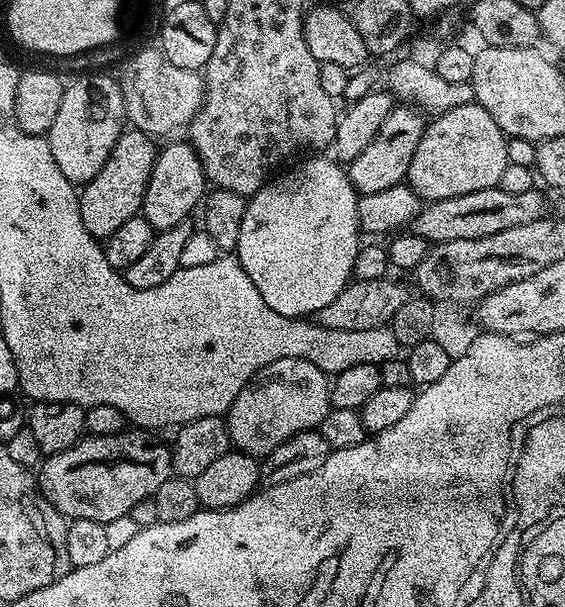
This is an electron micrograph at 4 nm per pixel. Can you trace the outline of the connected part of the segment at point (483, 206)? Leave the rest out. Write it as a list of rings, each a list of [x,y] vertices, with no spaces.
[[[496,187],[429,201],[411,220],[409,232],[421,235],[421,239],[431,245],[453,243],[453,239],[485,239],[485,235],[497,235],[497,231],[509,231],[509,227],[521,227],[541,219],[548,212],[547,197],[542,191],[542,188],[534,187],[520,194],[509,194]]]

